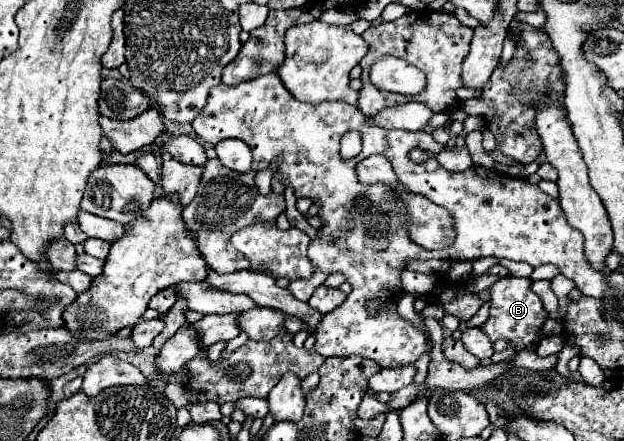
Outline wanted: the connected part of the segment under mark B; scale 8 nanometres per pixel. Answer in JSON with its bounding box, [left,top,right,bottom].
[480,276,546,350]

